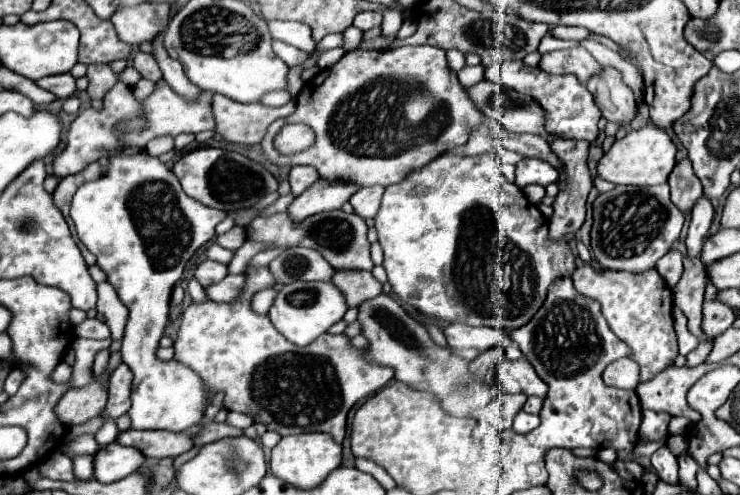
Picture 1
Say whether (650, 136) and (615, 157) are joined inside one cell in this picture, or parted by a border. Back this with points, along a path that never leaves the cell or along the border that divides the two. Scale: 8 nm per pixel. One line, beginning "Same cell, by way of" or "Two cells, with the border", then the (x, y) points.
Same cell, by way of (633, 150)

